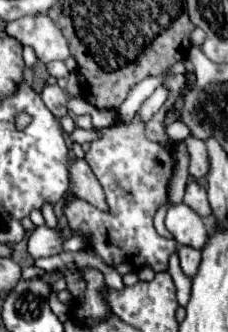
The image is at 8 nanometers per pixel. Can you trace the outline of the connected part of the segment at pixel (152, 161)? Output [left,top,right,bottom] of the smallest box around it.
[65,116,177,276]

